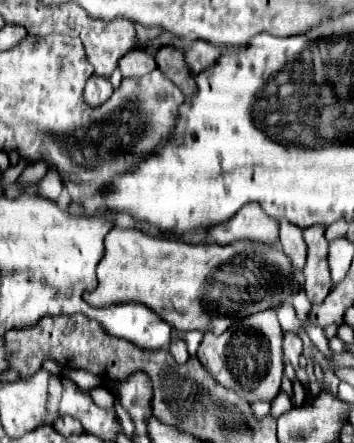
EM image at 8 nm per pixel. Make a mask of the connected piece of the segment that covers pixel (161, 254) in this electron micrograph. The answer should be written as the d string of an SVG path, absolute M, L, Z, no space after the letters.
M112 228L104 240L106 252L102 262L97 266L98 285L94 292L86 292L84 300L96 308L108 308L118 302L140 302L152 308L160 318L164 318L176 330L200 330L220 334L228 330L234 322L250 316L254 312L262 312L268 308L278 308L286 302L288 296L294 294L294 274L292 270L282 270L274 262L280 254L276 248L268 248L254 242L236 242L230 246L220 244L186 244L182 240L172 238L154 238L136 228Z

